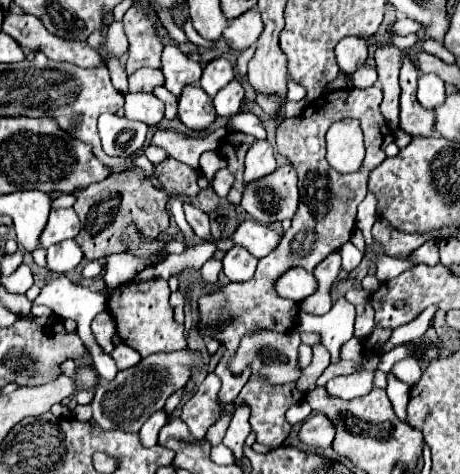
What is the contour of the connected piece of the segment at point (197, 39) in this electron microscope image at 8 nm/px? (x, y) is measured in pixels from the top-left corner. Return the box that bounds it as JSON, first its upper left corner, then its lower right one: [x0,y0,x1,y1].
[183,17,215,49]

